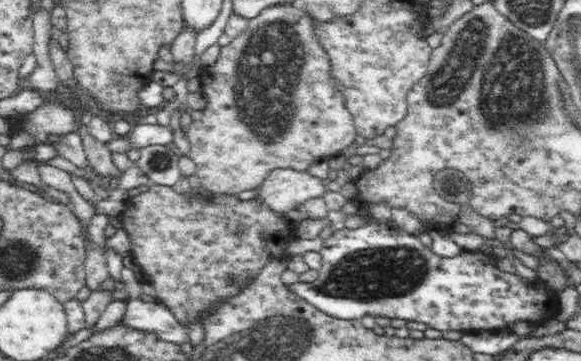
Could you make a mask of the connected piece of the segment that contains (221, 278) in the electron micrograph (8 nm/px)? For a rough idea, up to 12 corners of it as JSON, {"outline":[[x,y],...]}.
{"outline":[[150,184],[119,221],[185,327],[303,229],[255,198]]}

